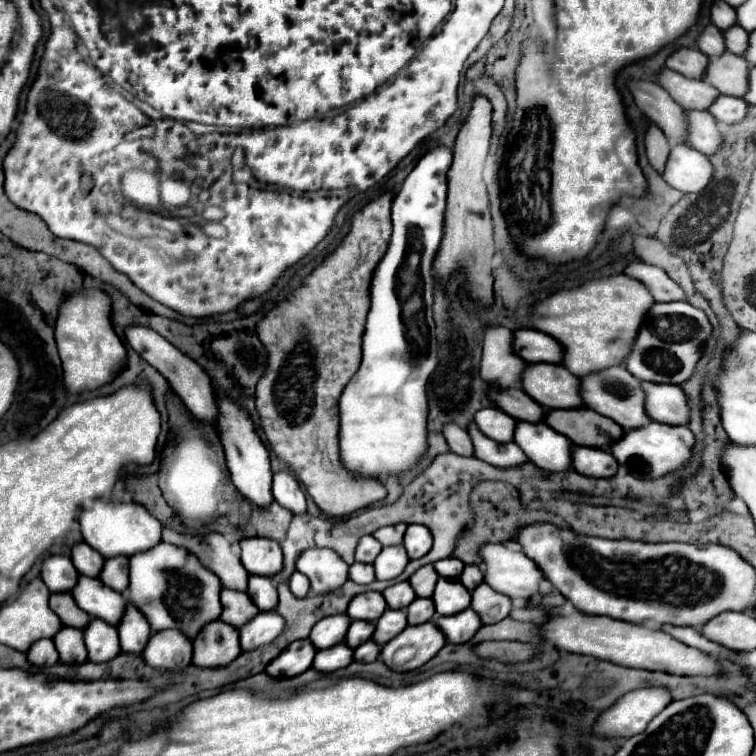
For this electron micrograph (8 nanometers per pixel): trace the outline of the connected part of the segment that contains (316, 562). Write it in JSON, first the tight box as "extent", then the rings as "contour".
{"extent":[297,548,349,594],"contour":[[[311,548],[297,560],[297,570],[311,582],[313,594],[339,590],[349,580],[349,566],[329,548]]]}

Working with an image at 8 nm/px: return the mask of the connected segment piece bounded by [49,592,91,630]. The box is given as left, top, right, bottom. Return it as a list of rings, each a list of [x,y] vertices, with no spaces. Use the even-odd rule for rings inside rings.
[[[65,592],[65,594],[51,594],[49,604],[51,604],[51,610],[61,618],[61,622],[65,626],[85,630],[87,624],[91,622],[91,616],[87,612],[83,612],[75,604],[75,600],[73,600],[73,596],[69,592]]]

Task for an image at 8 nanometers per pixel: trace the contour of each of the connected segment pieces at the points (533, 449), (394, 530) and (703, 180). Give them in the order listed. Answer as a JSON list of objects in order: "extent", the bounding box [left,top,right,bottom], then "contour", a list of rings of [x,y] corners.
[{"extent":[515,422,571,472],"contour":[[[517,422],[515,442],[533,464],[547,468],[547,472],[565,472],[567,468],[571,468],[571,440],[559,436],[559,432],[549,428],[545,422]]]},{"extent":[373,524,407,546],"contour":[[[395,524],[395,526],[385,526],[379,528],[373,536],[383,544],[383,546],[395,546],[395,544],[403,544],[403,536],[405,536],[405,528],[407,524]]]},{"extent":[663,144,715,194],"contour":[[[679,144],[671,148],[663,178],[667,184],[685,194],[699,194],[711,182],[711,176],[715,174],[713,170],[715,168],[711,168],[709,156],[695,152],[695,148]]]}]

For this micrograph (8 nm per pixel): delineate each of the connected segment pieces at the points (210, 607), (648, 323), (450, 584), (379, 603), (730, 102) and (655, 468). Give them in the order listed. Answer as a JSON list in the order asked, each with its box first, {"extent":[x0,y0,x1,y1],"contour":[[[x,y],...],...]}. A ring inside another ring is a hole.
[{"extent":[129,542,221,642],"contour":[[[159,542],[155,548],[129,558],[129,604],[143,612],[153,632],[175,628],[193,642],[203,624],[211,624],[221,616],[219,596],[219,578],[183,548]]]},{"extent":[625,302,713,384],"contour":[[[689,302],[655,304],[647,314],[633,352],[629,354],[625,368],[643,382],[657,384],[683,384],[695,374],[697,362],[703,356],[703,346],[713,334],[713,326],[707,314]]]},{"extent":[433,578,471,616],"contour":[[[439,578],[435,594],[433,594],[433,602],[435,602],[437,614],[453,616],[453,614],[459,614],[465,608],[469,608],[471,592],[467,588],[463,588],[463,584],[459,584],[459,580]]]},{"extent":[347,592,387,622],"contour":[[[365,592],[365,594],[357,594],[349,608],[347,614],[353,620],[367,620],[367,622],[375,622],[379,620],[379,616],[387,610],[387,602],[383,600],[381,592]]]},{"extent":[709,96,749,124],"contour":[[[719,96],[719,100],[715,100],[709,108],[709,112],[725,124],[737,124],[739,120],[743,120],[749,112],[749,104],[743,98],[731,98],[731,96]]]},{"extent":[611,422,695,480],"contour":[[[649,422],[643,428],[627,430],[623,440],[611,444],[611,454],[633,476],[639,476],[641,480],[655,480],[659,476],[667,476],[685,468],[693,458],[693,448],[695,448],[695,436],[687,426],[667,426]]]}]

